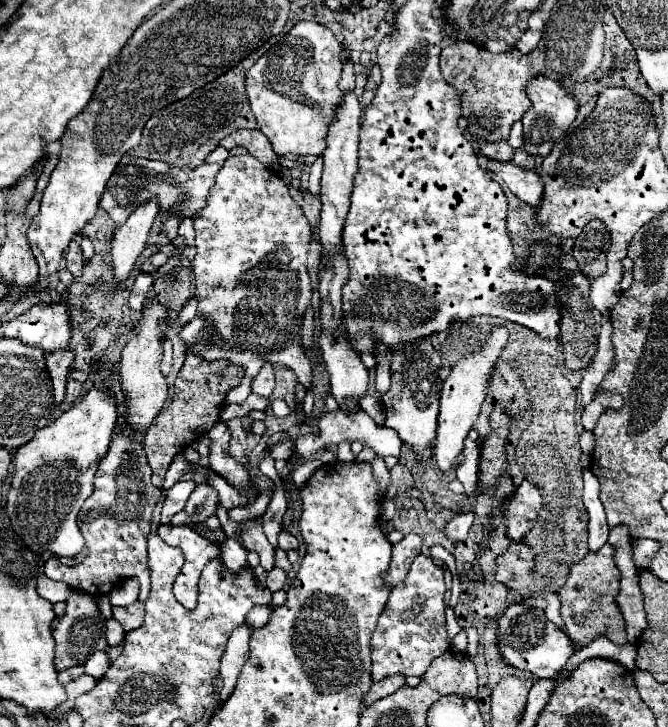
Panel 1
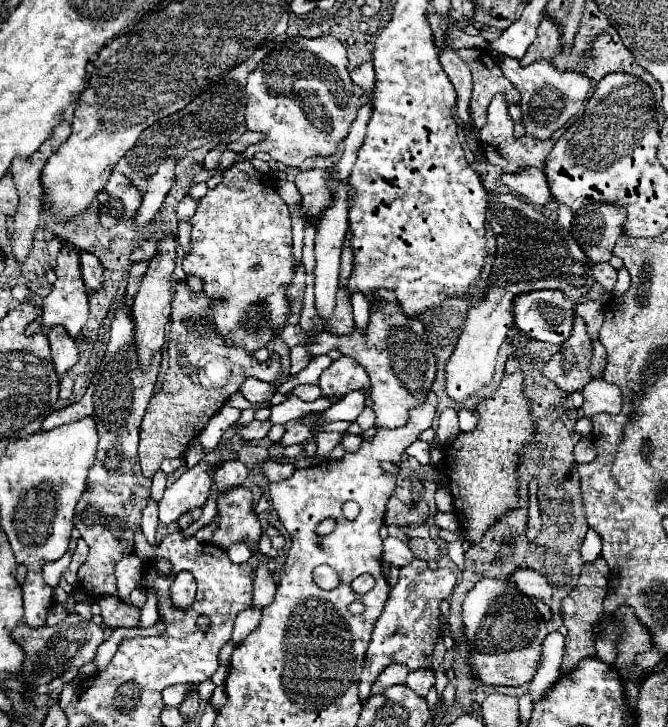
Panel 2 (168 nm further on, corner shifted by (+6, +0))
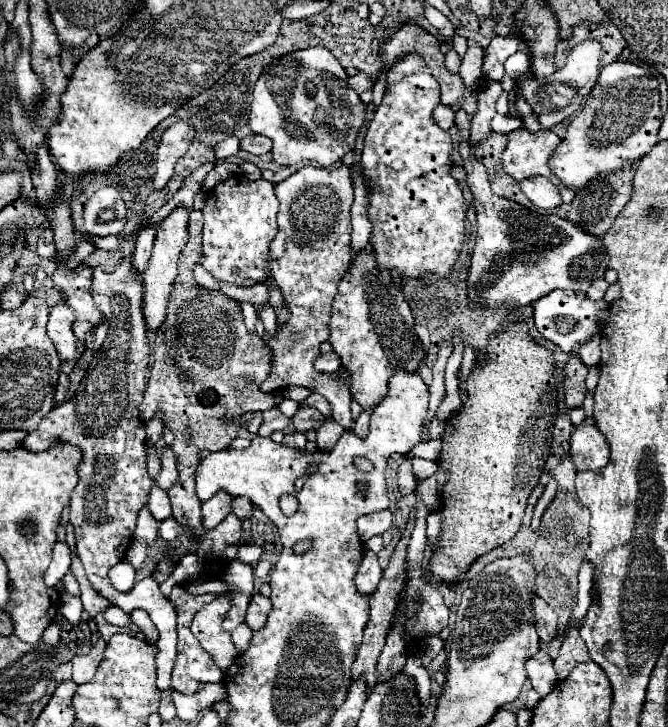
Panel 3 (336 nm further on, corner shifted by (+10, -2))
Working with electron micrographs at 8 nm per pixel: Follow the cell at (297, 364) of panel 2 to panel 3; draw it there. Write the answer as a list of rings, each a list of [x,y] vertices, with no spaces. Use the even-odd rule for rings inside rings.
[[[265,305],[265,307],[259,311],[259,316],[264,324],[265,331],[269,334],[274,334],[276,332],[276,315],[270,305]]]

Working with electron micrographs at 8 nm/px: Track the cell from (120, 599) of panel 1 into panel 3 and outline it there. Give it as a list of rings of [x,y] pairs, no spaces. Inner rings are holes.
[[[121,561],[121,563],[117,563],[117,565],[111,567],[109,579],[111,579],[111,585],[113,585],[117,591],[127,593],[136,583],[136,572],[135,569],[131,567],[131,563]]]

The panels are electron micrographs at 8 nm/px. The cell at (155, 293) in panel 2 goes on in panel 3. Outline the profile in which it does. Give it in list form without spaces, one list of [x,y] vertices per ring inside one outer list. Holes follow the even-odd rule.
[[[177,207],[167,219],[161,221],[161,225],[157,227],[157,237],[155,237],[151,259],[149,259],[143,275],[141,275],[141,283],[143,283],[143,317],[145,317],[145,323],[151,331],[161,327],[161,323],[165,321],[169,293],[171,293],[173,281],[177,277],[177,259],[179,259],[179,253],[181,253],[181,249],[187,241],[187,217],[189,217],[189,211],[185,211],[183,207]]]

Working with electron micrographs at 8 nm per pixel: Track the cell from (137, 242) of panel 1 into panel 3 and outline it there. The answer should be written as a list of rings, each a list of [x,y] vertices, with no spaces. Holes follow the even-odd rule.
[[[179,121],[171,125],[163,137],[157,151],[157,175],[153,179],[153,189],[159,191],[173,177],[173,167],[181,155],[185,155],[187,147],[193,141],[193,127],[189,121]]]

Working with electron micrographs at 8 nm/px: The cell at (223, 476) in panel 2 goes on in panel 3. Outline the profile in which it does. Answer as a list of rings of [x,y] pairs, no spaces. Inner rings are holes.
[[[219,491],[215,497],[203,503],[205,529],[213,529],[217,523],[221,523],[231,513],[231,501],[233,501],[233,495],[229,495],[227,491]]]

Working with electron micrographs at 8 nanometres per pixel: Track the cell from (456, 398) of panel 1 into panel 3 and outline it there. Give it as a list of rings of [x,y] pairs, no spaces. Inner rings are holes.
[[[459,109],[455,113],[455,125],[461,137],[459,155],[463,159],[467,173],[465,181],[473,193],[477,211],[475,249],[467,277],[469,301],[473,309],[481,311],[481,317],[489,317],[503,307],[513,311],[517,307],[531,305],[555,289],[573,289],[577,293],[585,293],[589,285],[603,277],[607,269],[603,243],[567,219],[557,215],[541,215],[511,199],[497,197],[489,187],[485,165],[473,157],[473,149],[469,145],[469,123],[471,117]]]

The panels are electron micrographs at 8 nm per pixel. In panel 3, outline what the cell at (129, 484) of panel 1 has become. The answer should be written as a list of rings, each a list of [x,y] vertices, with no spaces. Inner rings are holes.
[[[142,226],[137,235],[137,247],[131,259],[123,259],[115,273],[105,273],[101,267],[93,267],[91,291],[93,301],[109,323],[109,335],[101,349],[89,363],[85,377],[81,379],[73,399],[61,403],[41,419],[39,429],[31,431],[23,447],[29,451],[45,451],[55,439],[65,439],[83,449],[83,461],[79,467],[79,483],[73,491],[69,513],[71,525],[77,535],[77,553],[87,571],[87,579],[93,589],[107,597],[113,605],[121,605],[123,611],[145,609],[157,623],[161,641],[157,643],[157,687],[169,689],[169,677],[177,653],[177,631],[175,631],[175,609],[161,595],[159,584],[151,577],[138,583],[127,593],[117,591],[107,577],[107,571],[123,561],[131,545],[135,529],[135,517],[141,505],[147,501],[151,489],[151,477],[147,473],[145,453],[145,425],[139,419],[139,405],[147,387],[147,363],[149,363],[149,341],[147,327],[141,313],[141,271],[145,269],[153,249],[155,229]]]

